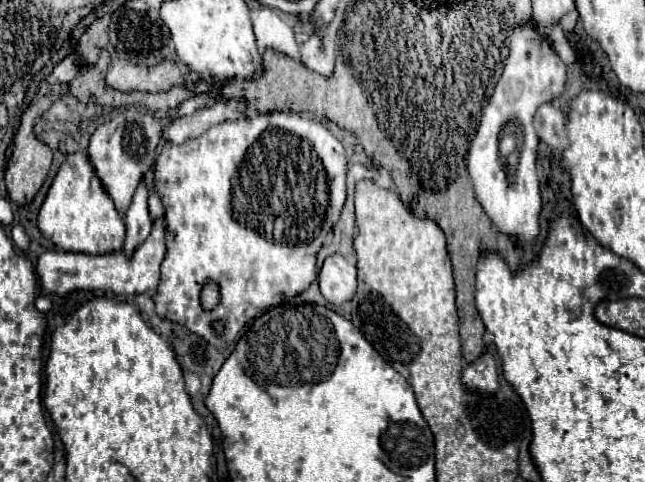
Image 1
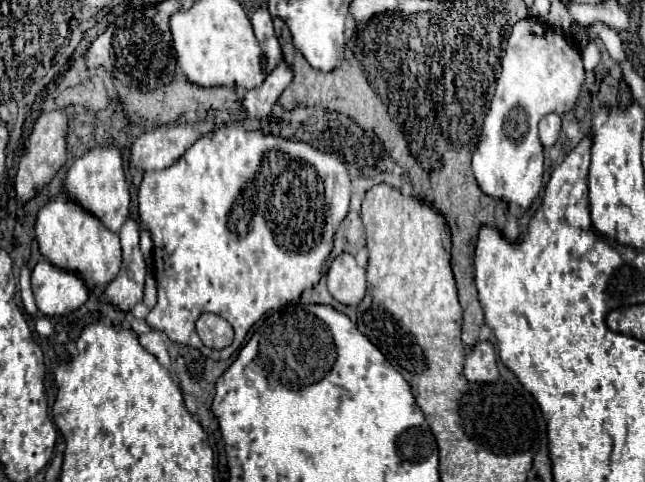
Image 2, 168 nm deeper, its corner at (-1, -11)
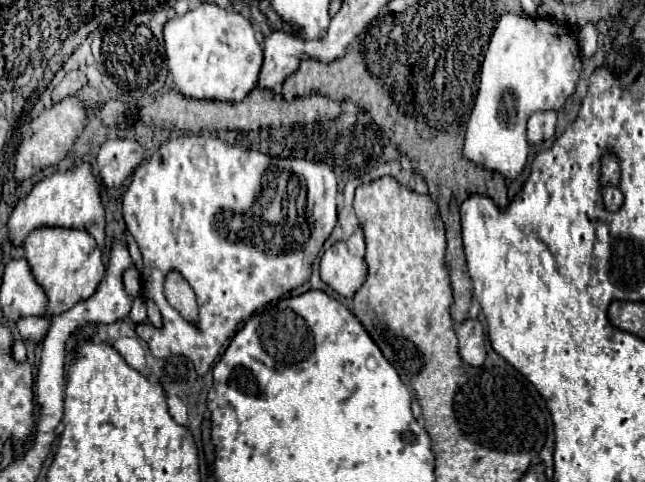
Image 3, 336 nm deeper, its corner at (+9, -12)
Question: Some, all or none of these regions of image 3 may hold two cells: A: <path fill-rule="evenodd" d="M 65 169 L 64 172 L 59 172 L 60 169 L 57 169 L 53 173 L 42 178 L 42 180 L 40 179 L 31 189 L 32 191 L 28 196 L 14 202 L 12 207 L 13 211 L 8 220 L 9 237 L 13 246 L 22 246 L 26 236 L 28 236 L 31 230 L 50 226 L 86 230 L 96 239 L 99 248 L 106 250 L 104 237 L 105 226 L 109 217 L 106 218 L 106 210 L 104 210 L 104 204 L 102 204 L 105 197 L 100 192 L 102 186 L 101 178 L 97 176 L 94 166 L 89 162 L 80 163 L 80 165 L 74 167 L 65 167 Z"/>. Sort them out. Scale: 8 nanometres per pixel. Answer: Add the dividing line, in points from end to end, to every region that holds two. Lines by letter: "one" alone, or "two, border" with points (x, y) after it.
A: one

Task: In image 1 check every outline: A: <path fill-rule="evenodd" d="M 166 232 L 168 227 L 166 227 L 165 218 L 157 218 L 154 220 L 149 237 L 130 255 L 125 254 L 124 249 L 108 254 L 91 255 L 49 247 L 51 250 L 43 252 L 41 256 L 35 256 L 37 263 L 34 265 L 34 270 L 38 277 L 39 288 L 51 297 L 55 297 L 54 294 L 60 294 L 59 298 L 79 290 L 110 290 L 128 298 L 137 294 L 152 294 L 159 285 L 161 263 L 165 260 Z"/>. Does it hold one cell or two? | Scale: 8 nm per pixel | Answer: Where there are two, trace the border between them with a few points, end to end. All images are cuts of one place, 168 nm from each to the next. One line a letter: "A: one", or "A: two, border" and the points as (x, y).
A: one

